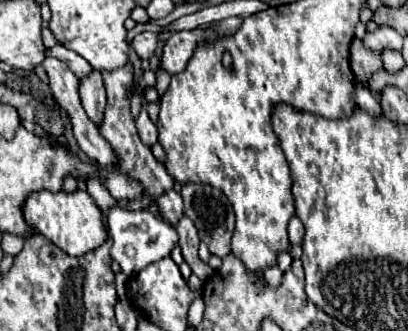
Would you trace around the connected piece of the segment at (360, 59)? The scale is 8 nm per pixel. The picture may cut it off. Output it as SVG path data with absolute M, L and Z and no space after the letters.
M354 39L350 47L350 65L356 75L356 83L368 85L370 75L382 69L382 53L366 49L360 39Z

